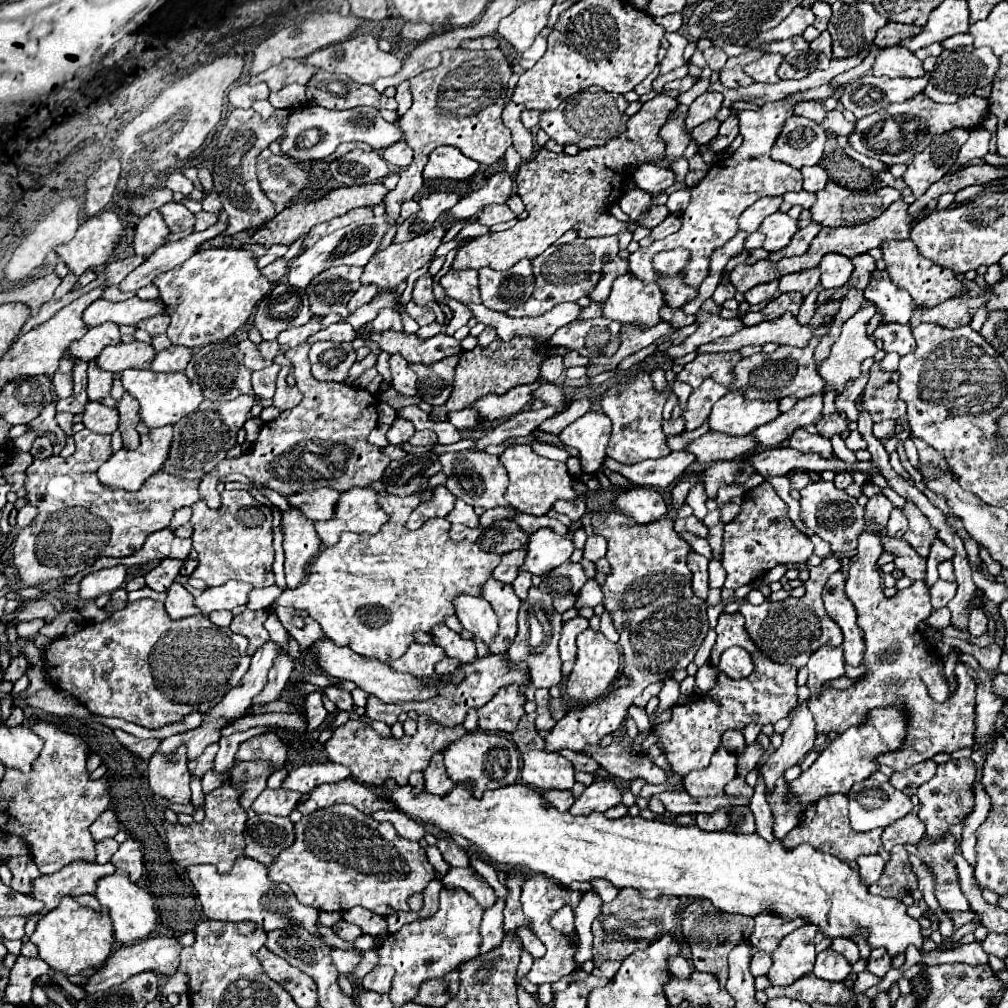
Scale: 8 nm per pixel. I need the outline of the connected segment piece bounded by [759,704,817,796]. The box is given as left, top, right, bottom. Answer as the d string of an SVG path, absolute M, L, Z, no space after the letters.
M803 704L797 710L797 716L791 720L791 726L783 732L783 744L775 752L767 756L767 760L759 766L759 774L765 780L765 794L771 796L775 782L783 778L785 770L799 764L805 754L813 748L815 742L815 722L811 712L807 712L807 706Z

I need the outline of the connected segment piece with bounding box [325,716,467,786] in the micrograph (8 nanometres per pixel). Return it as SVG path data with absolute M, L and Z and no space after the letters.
M419 716L417 734L403 736L397 740L397 738L381 738L369 724L363 724L359 720L349 720L347 724L339 726L333 732L333 736L325 742L325 750L333 762L347 766L351 770L351 776L365 784L379 786L387 778L393 778L397 784L407 784L411 772L419 772L419 770L423 772L429 766L429 760L435 752L445 750L447 744L459 740L465 732L467 730L463 726L443 728L427 716Z

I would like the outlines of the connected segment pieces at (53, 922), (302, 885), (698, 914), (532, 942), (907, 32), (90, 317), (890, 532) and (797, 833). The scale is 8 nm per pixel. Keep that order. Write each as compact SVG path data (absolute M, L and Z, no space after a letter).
M65 896L55 910L39 920L29 940L39 948L41 960L45 960L53 970L65 972L67 976L79 974L87 968L99 968L109 958L115 942L111 916L83 908L71 896Z
M331 806L303 816L295 824L295 842L267 870L273 882L289 884L307 906L327 912L363 906L381 916L409 910L407 900L435 878L419 842L403 840L391 822L377 822L355 806Z
M705 898L693 900L691 904L687 904L681 914L683 938L691 948L691 960L693 960L695 970L717 976L721 982L721 988L725 986L725 980L727 980L727 956L737 944L747 942L747 938L751 936L751 928L753 928L751 916L721 912Z
M519 928L517 930L517 936L521 938L521 944L531 952L531 956L533 958L539 958L539 956L543 956L543 952L545 952L545 948L543 948L543 944L533 936L533 932L529 930L529 928Z
M887 22L875 36L875 46L879 48L887 48L887 46L895 46L899 44L899 40L903 38L909 38L909 36L915 36L919 34L921 28L915 26L915 24L897 24L897 22Z
M137 296L123 302L109 302L105 298L99 298L91 306L87 306L87 310L83 312L83 322L87 326L99 326L103 322L135 326L137 322L151 318L159 312L163 312L163 302L141 300Z
M895 508L891 512L889 524L887 524L887 536L891 536L891 538L903 538L905 530L907 530L907 518L903 516L903 512L899 508Z
M827 794L823 796L819 802L817 802L817 812L815 812L815 818L811 820L811 824L803 826L795 826L783 840L781 844L787 846L787 848L795 848L803 842L807 842L817 848L817 850L823 850L825 853L829 853L843 862L849 862L849 860L857 860L859 856L865 856L865 854L877 854L879 846L881 846L881 830L871 830L871 832L857 832L851 828L849 824L849 810L847 810L847 796L845 794Z

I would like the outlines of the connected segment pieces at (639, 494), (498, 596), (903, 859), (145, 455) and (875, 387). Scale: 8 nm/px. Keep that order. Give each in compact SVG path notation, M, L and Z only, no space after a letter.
M637 486L619 494L613 508L633 518L637 524L649 524L667 514L663 496L653 488L645 488L645 486Z
M493 578L483 584L483 598L499 616L499 636L495 644L489 646L489 650L493 654L503 654L517 634L517 614L521 608L521 600L515 596L511 584L503 584Z
M899 844L889 852L891 858L885 864L883 876L875 884L869 886L873 894L901 900L903 896L917 890L917 874L911 868L907 846L909 844Z
M173 425L161 426L161 428L153 428L149 430L147 436L141 438L141 444L139 448L135 450L125 450L121 448L119 452L113 452L111 458L99 466L97 470L97 476L99 476L99 482L107 488L121 488L121 490L139 490L141 484L151 476L155 474L161 464L165 462L167 458L167 448L172 442L173 437Z
M881 362L871 366L867 392L863 392L863 408L869 412L873 422L905 416L907 404L899 396L897 372L881 370Z

